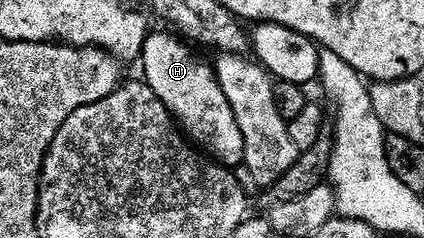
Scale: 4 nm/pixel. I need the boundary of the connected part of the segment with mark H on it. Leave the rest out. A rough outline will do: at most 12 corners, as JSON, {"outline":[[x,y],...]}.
{"outline":[[157,31],[146,85],[198,147],[231,168],[245,137],[216,69]]}

